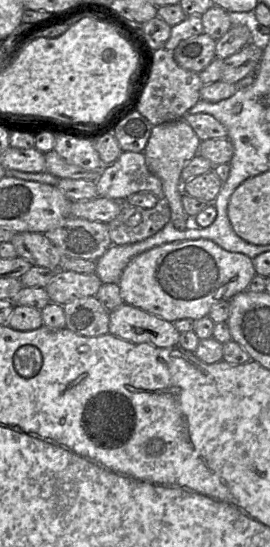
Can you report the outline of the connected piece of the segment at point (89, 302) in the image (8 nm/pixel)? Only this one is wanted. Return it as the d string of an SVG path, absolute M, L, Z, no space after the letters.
M95 296L74 299L63 305L66 328L77 335L98 337L109 333L109 314Z

